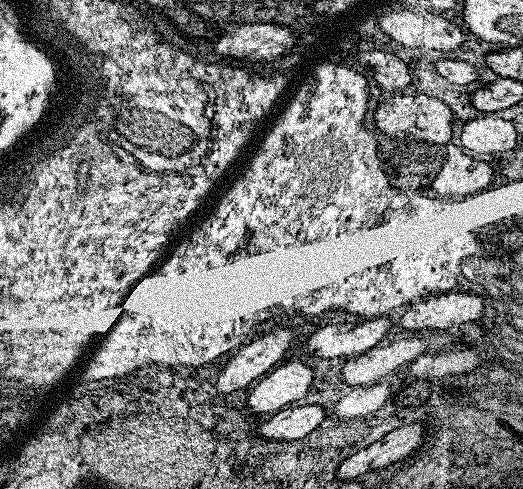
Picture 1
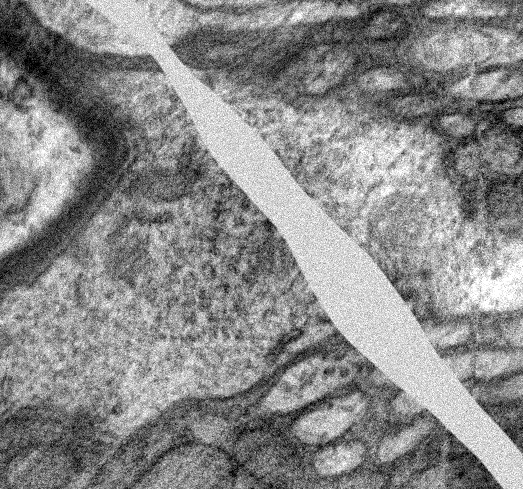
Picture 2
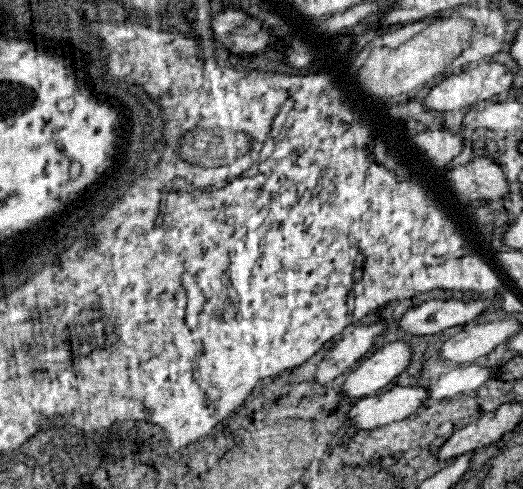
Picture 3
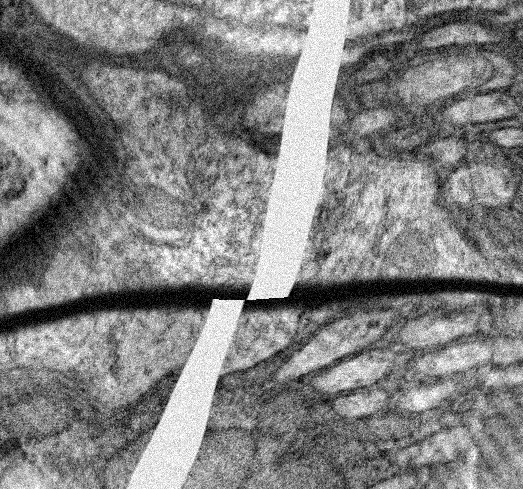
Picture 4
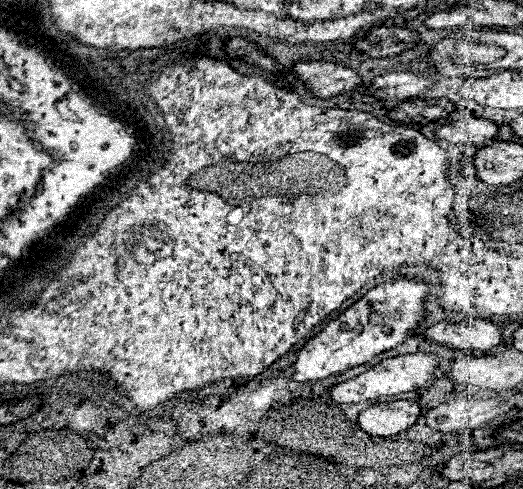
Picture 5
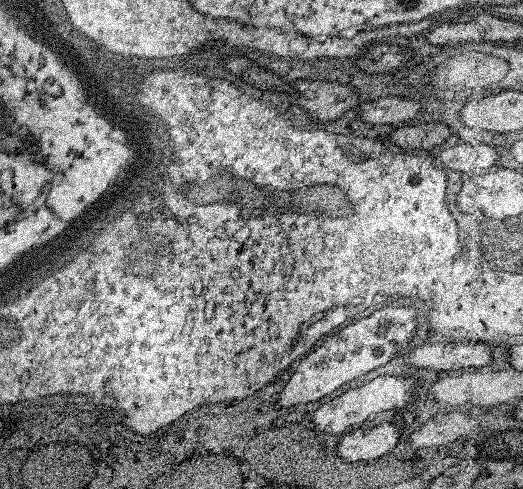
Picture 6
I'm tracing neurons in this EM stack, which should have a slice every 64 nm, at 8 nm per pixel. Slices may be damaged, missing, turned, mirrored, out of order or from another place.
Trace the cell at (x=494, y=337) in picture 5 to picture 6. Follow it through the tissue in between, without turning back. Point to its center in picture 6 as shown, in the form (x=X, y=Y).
(x=438, y=356)

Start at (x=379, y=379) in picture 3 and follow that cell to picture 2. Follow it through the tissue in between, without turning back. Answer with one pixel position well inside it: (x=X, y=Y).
(x=334, y=419)

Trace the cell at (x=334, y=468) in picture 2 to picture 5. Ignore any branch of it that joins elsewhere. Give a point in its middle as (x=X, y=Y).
(x=394, y=417)

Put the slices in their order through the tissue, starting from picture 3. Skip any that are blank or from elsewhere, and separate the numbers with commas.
3, 1, 4, 2, 6, 5

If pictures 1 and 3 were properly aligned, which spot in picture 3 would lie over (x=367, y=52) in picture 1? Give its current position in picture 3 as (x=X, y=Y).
(x=420, y=133)

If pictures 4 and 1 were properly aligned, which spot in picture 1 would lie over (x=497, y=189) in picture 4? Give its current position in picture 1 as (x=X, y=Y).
(x=441, y=125)

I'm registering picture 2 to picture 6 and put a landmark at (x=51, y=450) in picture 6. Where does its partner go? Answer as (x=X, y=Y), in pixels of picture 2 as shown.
(x=33, y=451)

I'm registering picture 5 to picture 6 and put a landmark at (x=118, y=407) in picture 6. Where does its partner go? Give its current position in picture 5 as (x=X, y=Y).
(x=118, y=392)

